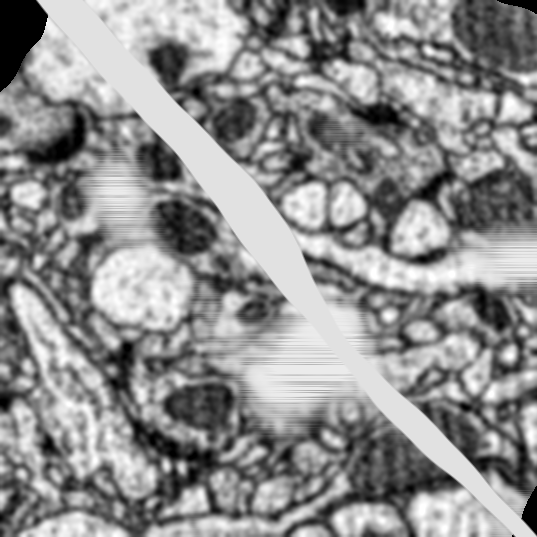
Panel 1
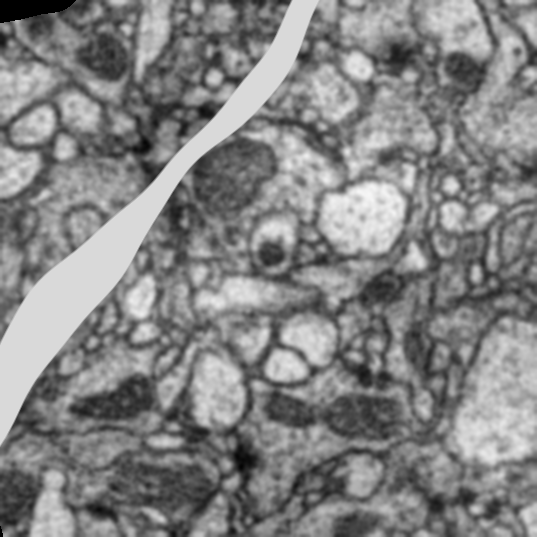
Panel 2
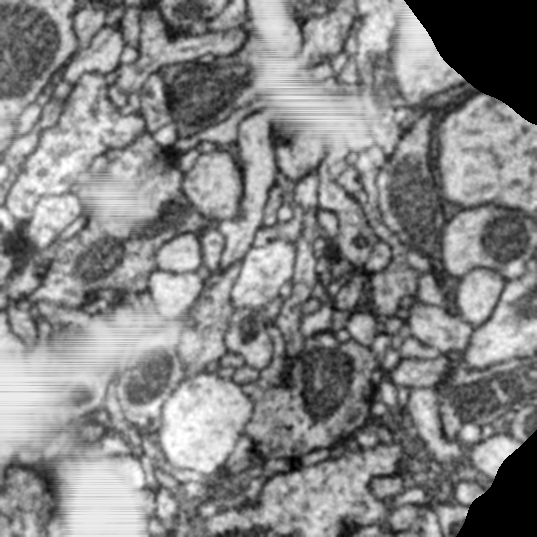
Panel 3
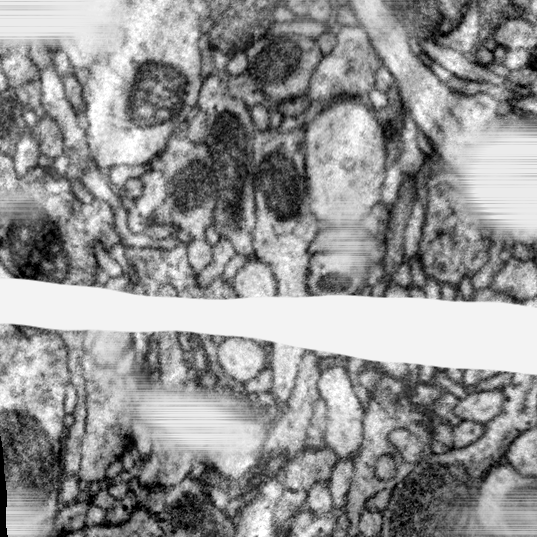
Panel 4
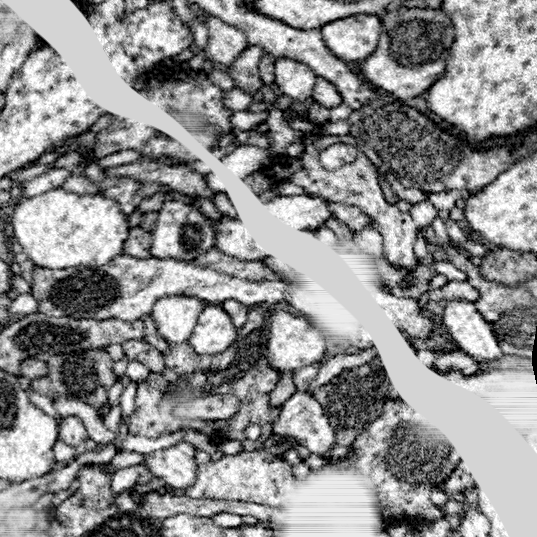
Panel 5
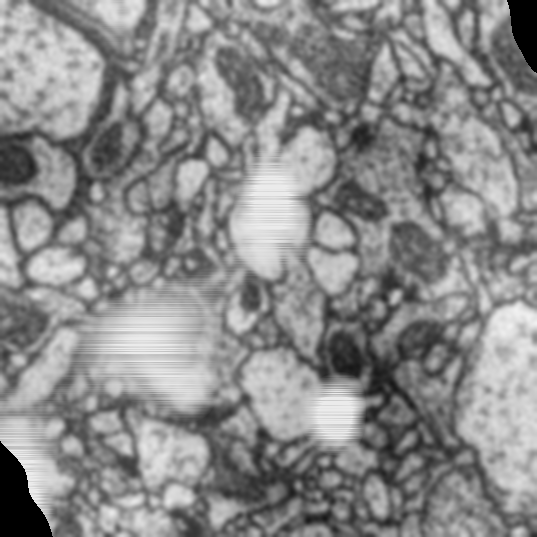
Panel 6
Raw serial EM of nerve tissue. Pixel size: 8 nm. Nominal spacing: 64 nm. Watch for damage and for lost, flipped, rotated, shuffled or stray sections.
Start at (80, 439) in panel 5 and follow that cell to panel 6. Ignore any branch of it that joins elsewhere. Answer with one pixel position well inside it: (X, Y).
(470, 332)

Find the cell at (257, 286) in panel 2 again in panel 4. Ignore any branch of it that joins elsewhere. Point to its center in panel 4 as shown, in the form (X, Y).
(344, 435)

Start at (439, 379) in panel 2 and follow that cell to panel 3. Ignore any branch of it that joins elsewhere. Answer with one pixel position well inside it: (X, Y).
(106, 252)

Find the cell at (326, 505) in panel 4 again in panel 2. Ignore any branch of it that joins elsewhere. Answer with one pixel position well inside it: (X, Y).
(148, 331)

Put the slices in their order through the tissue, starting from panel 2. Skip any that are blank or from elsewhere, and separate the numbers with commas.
2, 6, 3, 1, 5, 4

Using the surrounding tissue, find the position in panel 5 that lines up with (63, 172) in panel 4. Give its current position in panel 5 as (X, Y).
(50, 503)

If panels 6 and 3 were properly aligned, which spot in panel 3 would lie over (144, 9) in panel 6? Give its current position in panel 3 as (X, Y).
(401, 65)

